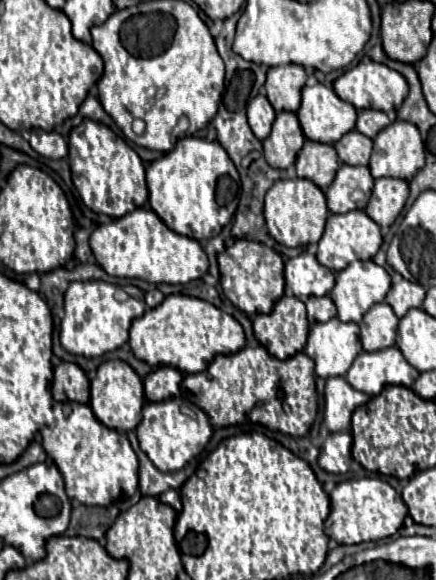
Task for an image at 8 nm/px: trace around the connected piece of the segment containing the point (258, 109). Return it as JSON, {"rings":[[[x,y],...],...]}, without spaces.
{"rings":[[[256,95],[250,103],[248,103],[248,123],[254,131],[254,135],[258,139],[266,139],[268,137],[268,131],[274,123],[274,117],[276,117],[276,111],[274,107],[270,105],[268,97],[264,95]]]}

